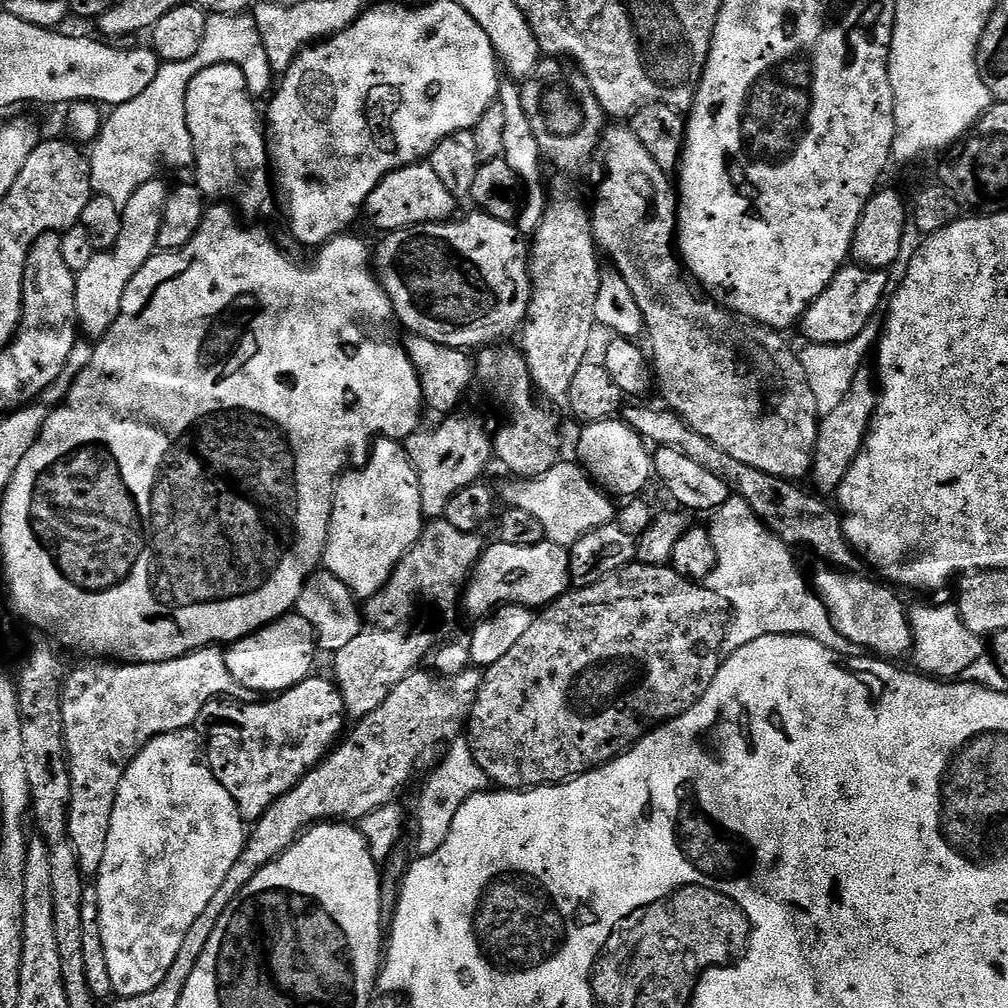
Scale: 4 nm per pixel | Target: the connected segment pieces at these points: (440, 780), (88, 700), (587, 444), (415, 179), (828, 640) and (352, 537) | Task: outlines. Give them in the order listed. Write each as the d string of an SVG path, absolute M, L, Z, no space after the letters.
M457 738L451 741L447 752L448 757L433 770L432 777L428 780L428 789L421 794L420 805L416 808L416 820L422 827L428 828L428 840L432 846L439 846L446 834L450 834L454 826L454 814L458 814L462 802L466 802L466 798L474 794L487 792L490 788L486 770L478 766L472 753L472 745L467 739Z
M209 646L166 662L88 662L92 664L84 664L77 672L67 673L62 698L62 722L72 787L68 807L68 837L85 877L95 877L102 866L102 858L106 854L106 837L110 834L110 814L114 814L114 798L118 798L118 786L130 762L134 762L134 758L138 758L140 751L154 738L192 728L199 721L202 706L212 700L241 695L241 684L228 669L224 653L223 647Z
M617 417L589 421L583 428L576 444L576 458L585 472L611 495L628 496L624 498L641 495L654 476L654 458L647 441Z
M421 162L394 170L382 178L382 182L366 198L363 215L380 231L380 234L396 232L399 228L409 228L415 224L433 224L439 220L450 220L457 215L457 197L434 174L431 163Z
M739 494L729 495L718 510L711 513L710 531L714 538L714 550L718 550L718 562L710 573L707 583L720 594L729 609L734 613L734 619L729 623L724 634L723 651L731 654L742 646L754 642L763 636L782 636L785 638L803 638L817 640L822 646L833 648L843 656L865 655L865 648L858 646L858 642L850 642L846 634L842 634L830 618L826 606L814 591L813 585L804 581L796 560L792 557L793 549L785 544L780 537L775 536L771 530L756 516L747 500Z
M381 438L373 443L364 467L345 471L336 482L336 493L332 496L328 541L324 547L323 567L332 572L334 578L345 584L357 598L378 594L386 586L390 574L398 566L401 558L412 549L414 542L418 542L425 523L420 497L420 479L416 476L416 467L409 460L401 441Z

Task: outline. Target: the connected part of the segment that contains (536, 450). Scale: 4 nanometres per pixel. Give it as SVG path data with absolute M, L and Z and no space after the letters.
M489 346L479 353L480 360L478 356L479 379L481 376L490 387L496 389L498 395L504 396L504 408L508 411L508 421L494 436L494 456L512 471L513 477L539 478L561 459L560 420L552 413L555 411L551 407L538 399L523 351L519 347L504 347Z

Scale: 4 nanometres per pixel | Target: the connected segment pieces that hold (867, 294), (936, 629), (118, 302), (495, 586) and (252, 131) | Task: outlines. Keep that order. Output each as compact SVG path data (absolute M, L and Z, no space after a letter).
M863 266L841 268L838 274L834 274L830 286L826 286L826 290L818 294L816 301L804 311L800 318L798 328L799 331L804 331L805 341L808 344L834 346L858 338L858 334L862 334L862 330L866 330L866 326L873 323L872 315L879 308L881 311L889 295L888 275L887 271L869 270Z
M916 604L911 605L912 651L915 671L937 680L955 681L963 678L967 668L978 662L986 654L985 637L974 634L962 618L959 607L952 604Z
M157 178L146 182L146 186L138 186L134 194L130 194L130 202L122 206L122 231L118 233L118 242L107 252L97 252L86 270L76 273L76 305L80 319L81 333L86 337L99 338L108 333L114 326L118 314L122 310L122 298L126 294L126 286L150 262L160 248L158 234L162 230L162 218L166 214L166 202L170 191L169 185Z
M545 539L538 546L510 546L489 543L468 581L462 597L465 613L479 622L504 604L523 604L533 610L543 609L569 591L572 584L572 557L563 544Z
M215 64L197 74L186 90L186 126L190 130L190 138L196 151L194 183L205 197L235 206L245 217L258 215L260 207L267 202L268 196L270 200L274 192L266 124L262 119L261 109L260 112L256 109L251 94L247 92L249 88L248 78L239 65Z

